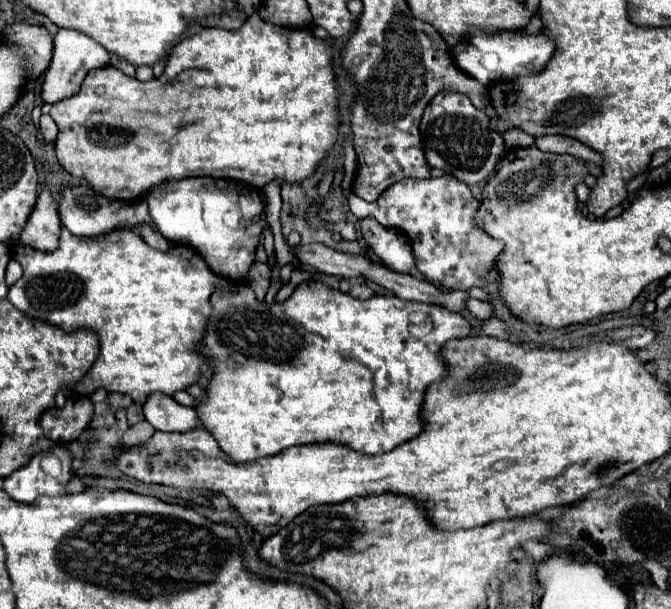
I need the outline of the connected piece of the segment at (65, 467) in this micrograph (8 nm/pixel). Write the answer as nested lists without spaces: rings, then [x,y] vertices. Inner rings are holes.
[[[55,445],[51,453],[61,461],[61,473],[57,477],[47,475],[41,469],[41,459],[45,453],[37,453],[29,459],[27,465],[15,469],[9,477],[5,477],[3,489],[9,493],[11,499],[21,503],[31,503],[39,495],[63,495],[67,493],[67,485],[73,479],[75,471],[71,467],[73,455],[63,445]]]

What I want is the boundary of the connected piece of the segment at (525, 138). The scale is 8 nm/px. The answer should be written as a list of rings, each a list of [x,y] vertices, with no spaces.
[[[511,128],[502,133],[507,148],[517,149],[533,145],[533,136],[519,128]]]

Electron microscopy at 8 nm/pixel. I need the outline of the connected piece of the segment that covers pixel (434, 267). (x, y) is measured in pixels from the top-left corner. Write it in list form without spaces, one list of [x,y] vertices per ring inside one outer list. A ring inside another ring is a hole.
[[[451,175],[429,179],[403,179],[391,185],[377,201],[367,203],[349,193],[349,209],[359,217],[377,219],[385,227],[401,229],[415,255],[417,269],[427,281],[437,281],[441,287],[453,291],[469,291],[473,287],[487,289],[487,285],[499,283],[497,259],[505,247],[499,239],[493,239],[479,227],[477,209],[479,201],[471,189]]]

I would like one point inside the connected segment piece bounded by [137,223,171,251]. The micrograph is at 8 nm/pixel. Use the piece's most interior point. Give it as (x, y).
(152, 236)

